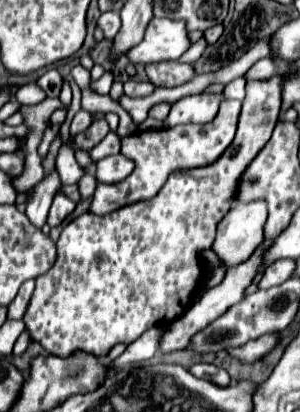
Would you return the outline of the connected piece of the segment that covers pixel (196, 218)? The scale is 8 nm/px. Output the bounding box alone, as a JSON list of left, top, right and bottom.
[23,76,281,358]

